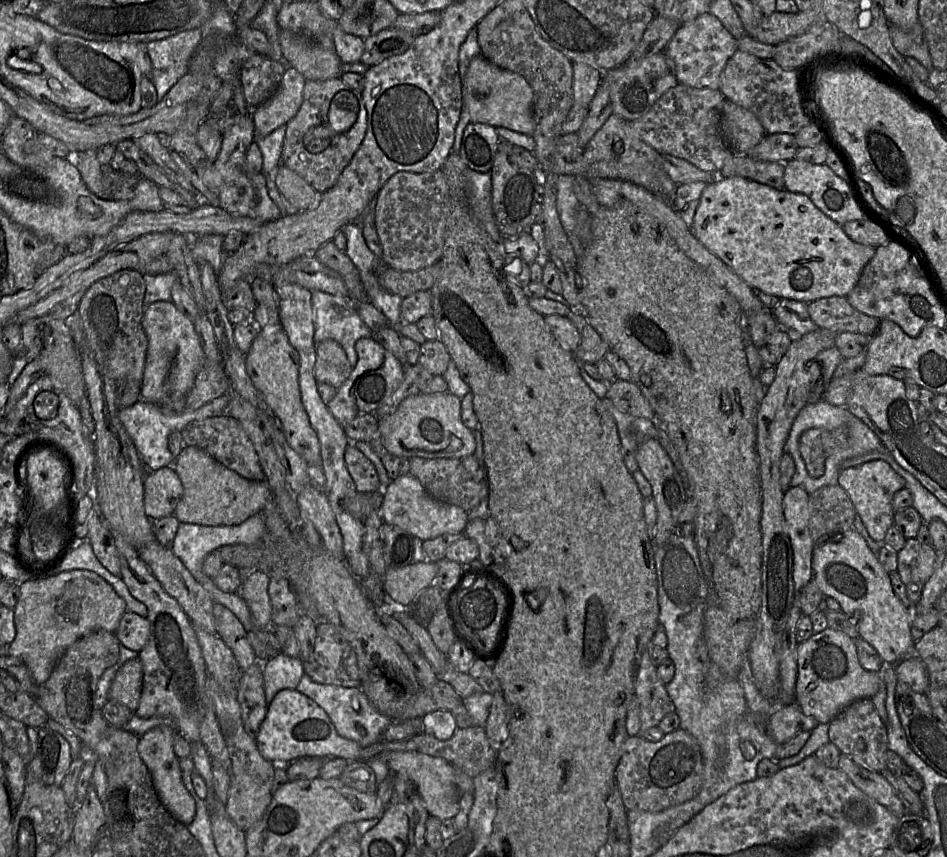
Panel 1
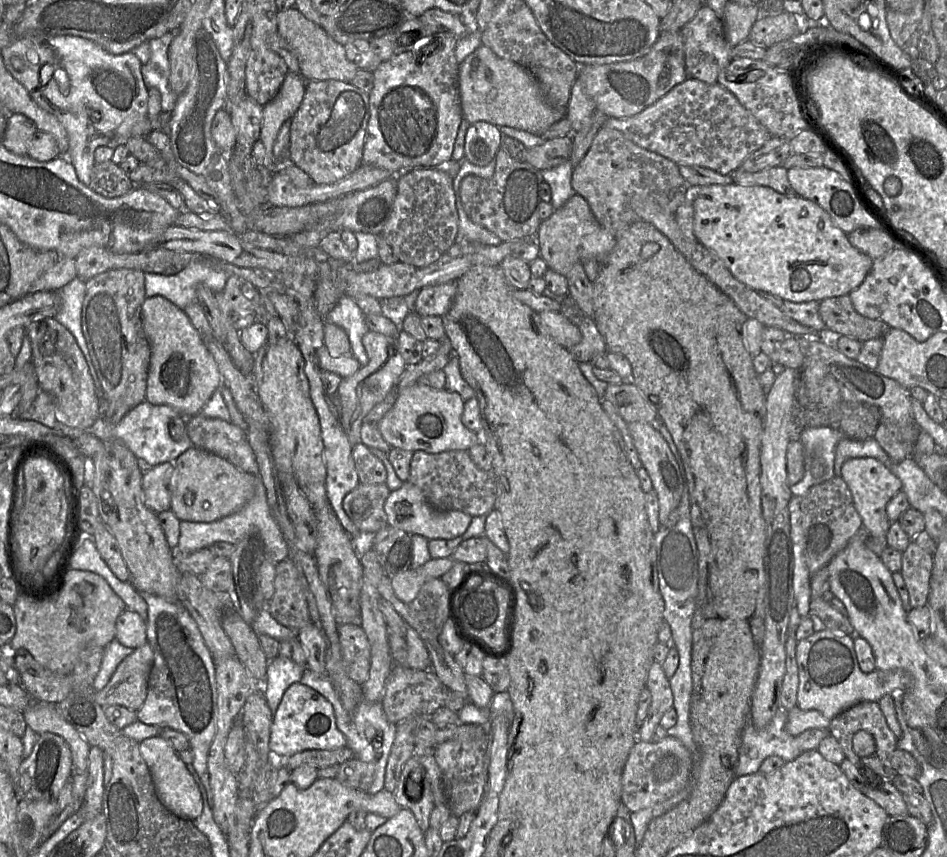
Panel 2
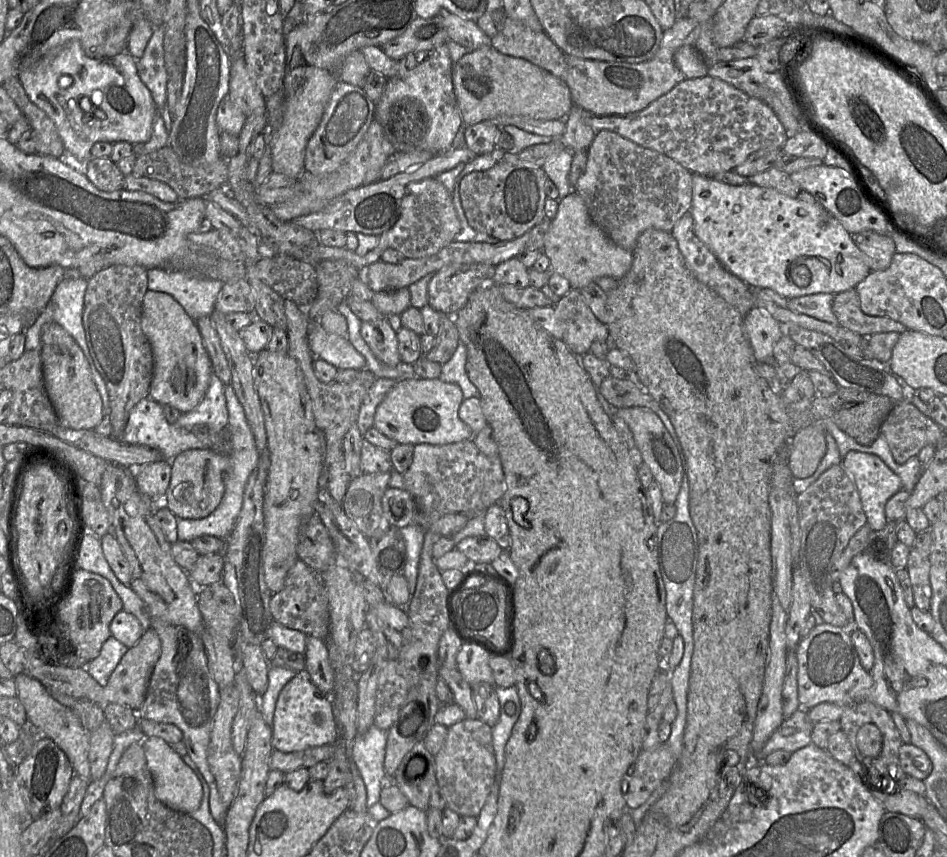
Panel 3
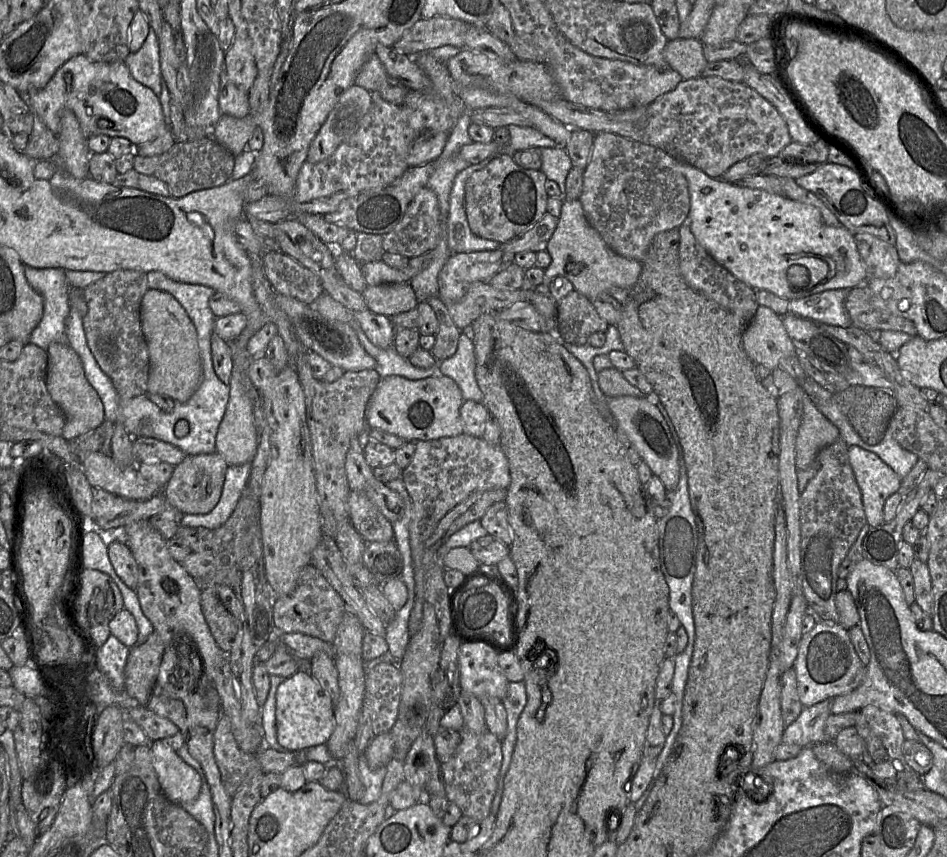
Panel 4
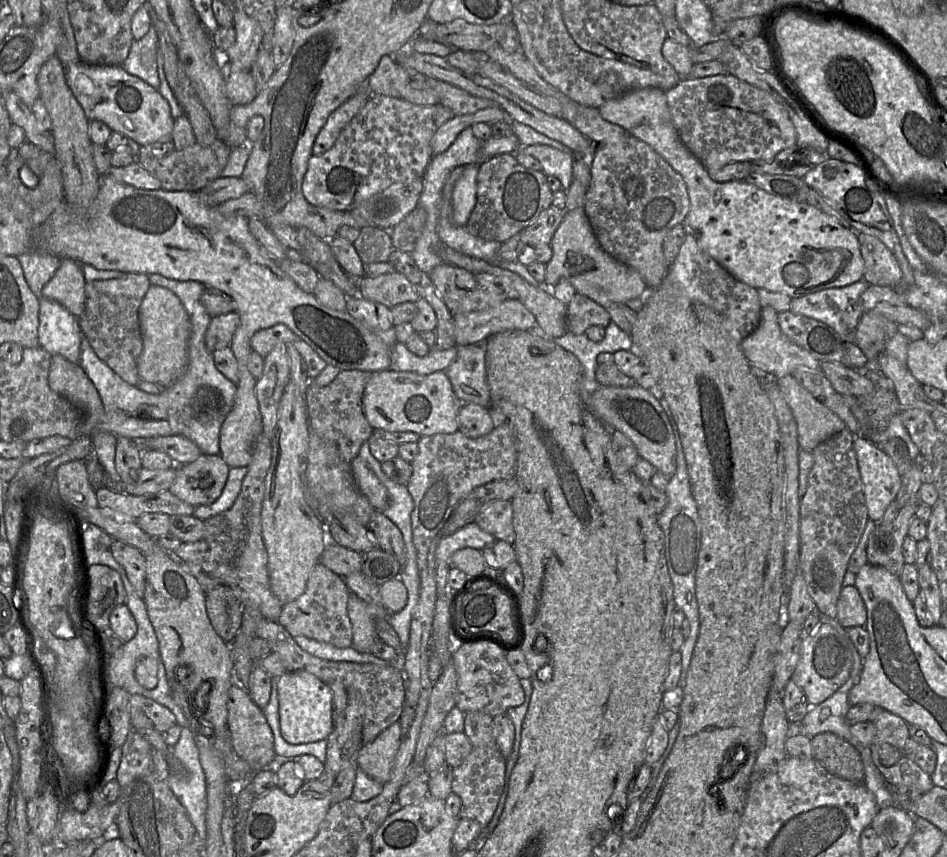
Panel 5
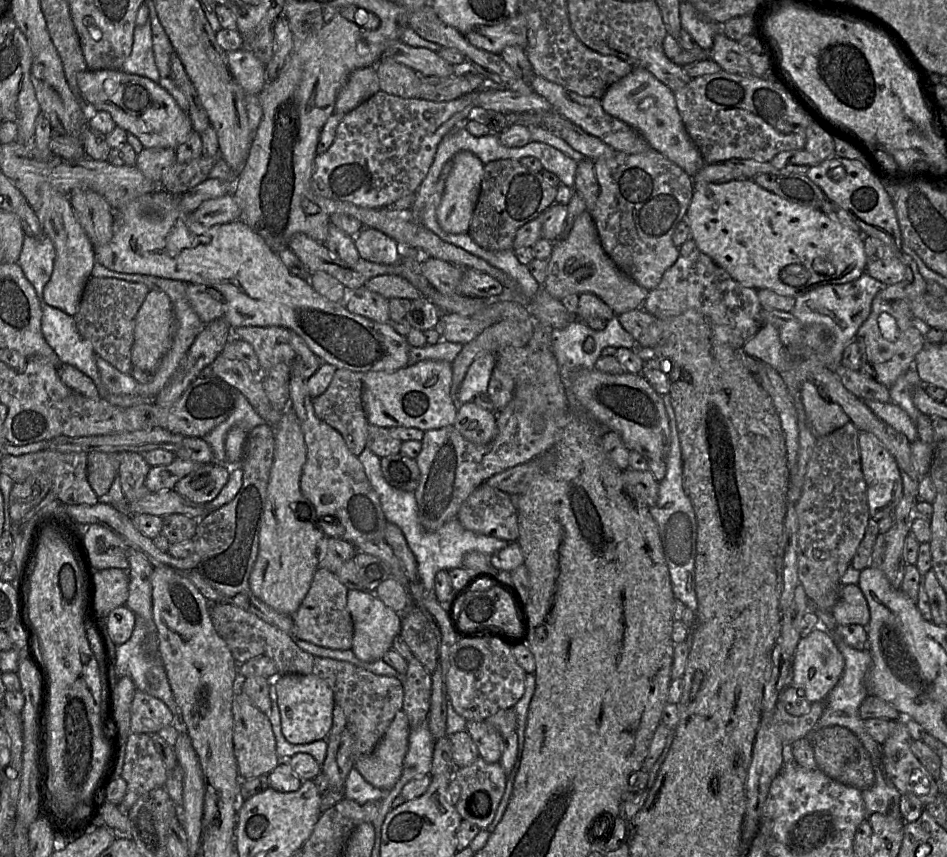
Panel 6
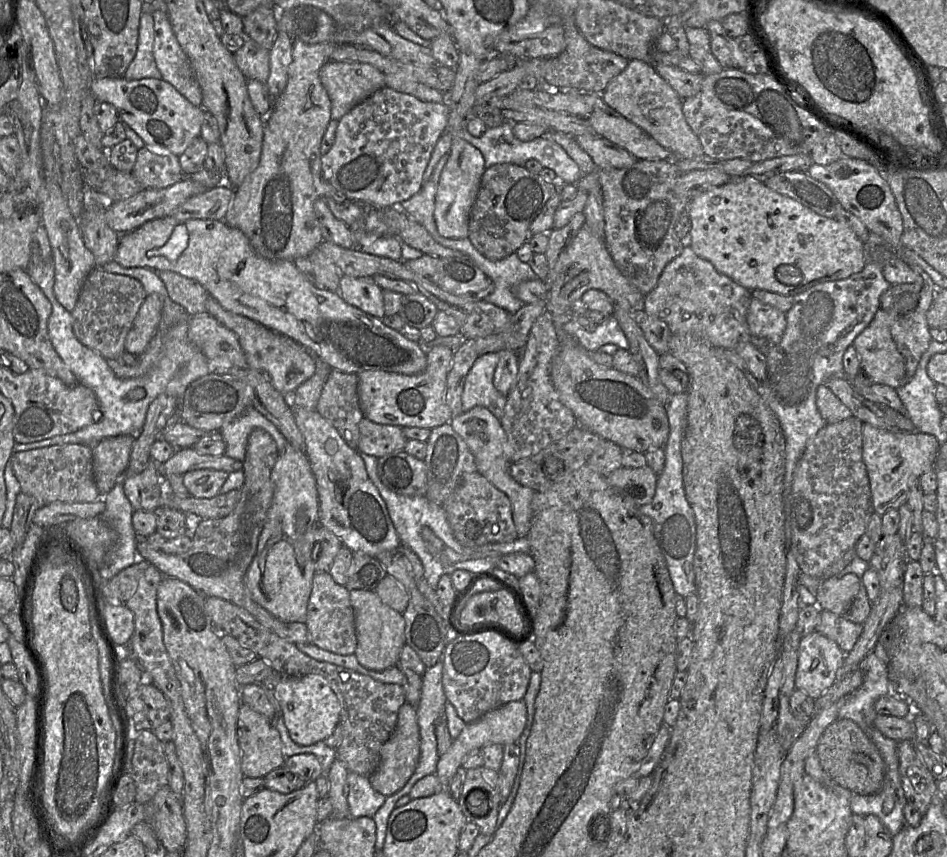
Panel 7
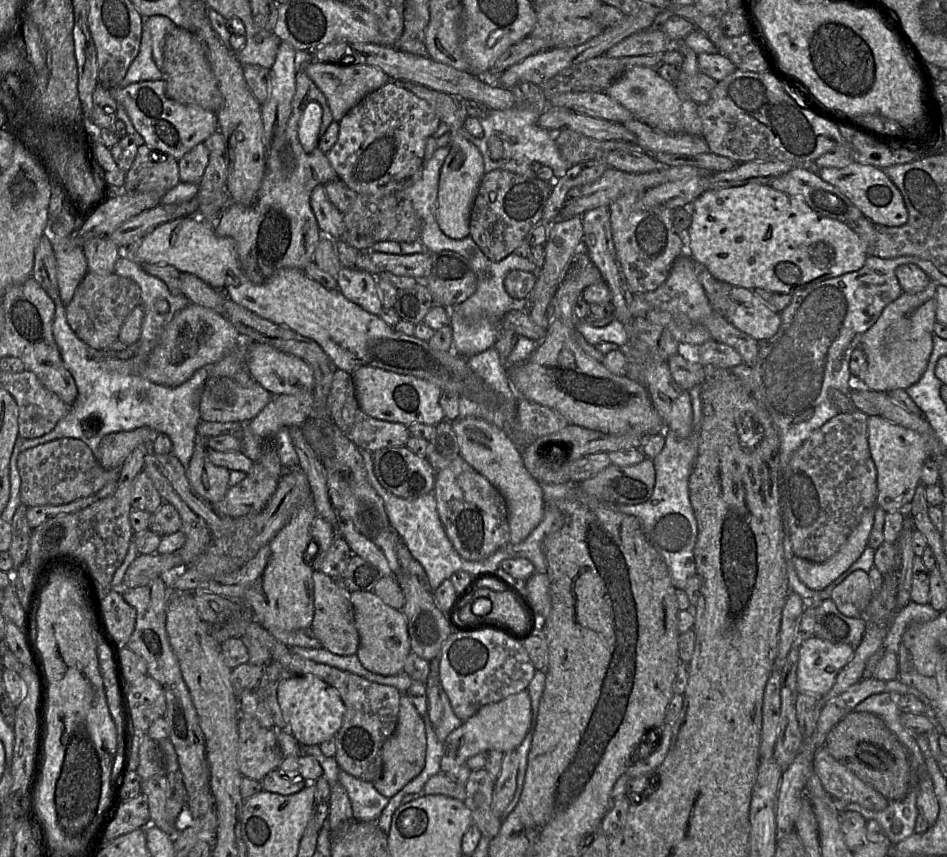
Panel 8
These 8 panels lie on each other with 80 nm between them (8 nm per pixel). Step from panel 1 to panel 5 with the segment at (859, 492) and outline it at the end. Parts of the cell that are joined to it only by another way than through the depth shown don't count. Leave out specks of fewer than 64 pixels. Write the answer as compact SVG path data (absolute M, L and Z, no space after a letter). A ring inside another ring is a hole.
M855 436L853 448L863 482L868 518L874 522L879 522L884 516L887 507L896 500L901 487L902 476L893 460L866 437Z

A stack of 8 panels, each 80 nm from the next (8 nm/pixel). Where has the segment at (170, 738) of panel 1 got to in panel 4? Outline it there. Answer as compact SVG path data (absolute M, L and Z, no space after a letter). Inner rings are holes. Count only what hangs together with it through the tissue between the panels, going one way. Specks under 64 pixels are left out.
M163 740L152 741L149 746L152 763L165 797L176 804L195 800L202 783L198 773Z

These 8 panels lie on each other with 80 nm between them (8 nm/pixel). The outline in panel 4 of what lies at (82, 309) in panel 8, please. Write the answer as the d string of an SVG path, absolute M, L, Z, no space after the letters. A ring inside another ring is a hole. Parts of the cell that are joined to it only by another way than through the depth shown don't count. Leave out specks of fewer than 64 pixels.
M138 270L108 272L103 278L83 289L88 310L82 322L88 347L98 366L111 379L121 400L146 395L148 391L149 353L140 323L141 302L147 290L147 273Z

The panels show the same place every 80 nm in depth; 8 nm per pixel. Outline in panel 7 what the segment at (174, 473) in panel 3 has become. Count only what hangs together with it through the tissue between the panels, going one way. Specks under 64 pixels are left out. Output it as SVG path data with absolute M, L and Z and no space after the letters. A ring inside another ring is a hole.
M209 468L196 469L183 475L183 483L189 494L196 498L213 498L228 478L228 472Z

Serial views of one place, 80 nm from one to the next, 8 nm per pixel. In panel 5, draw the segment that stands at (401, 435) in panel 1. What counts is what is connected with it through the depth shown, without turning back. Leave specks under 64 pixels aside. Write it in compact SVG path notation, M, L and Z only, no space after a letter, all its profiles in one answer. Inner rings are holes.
M391 369L373 372L362 398L365 418L373 430L414 432L420 437L457 431L461 404L444 371L427 375Z

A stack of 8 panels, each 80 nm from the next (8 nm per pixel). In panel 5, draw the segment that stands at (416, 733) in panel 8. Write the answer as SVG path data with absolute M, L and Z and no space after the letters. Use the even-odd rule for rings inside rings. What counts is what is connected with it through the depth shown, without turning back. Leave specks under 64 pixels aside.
M397 721L360 748L355 758L357 767L370 779L384 785L391 778L400 744L401 725Z

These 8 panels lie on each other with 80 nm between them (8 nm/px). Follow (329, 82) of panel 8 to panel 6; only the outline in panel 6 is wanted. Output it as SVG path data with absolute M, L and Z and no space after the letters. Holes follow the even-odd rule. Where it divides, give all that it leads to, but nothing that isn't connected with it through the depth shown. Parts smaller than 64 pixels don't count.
M375 66L357 69L349 75L340 90L334 113L346 114L378 91L380 85Z

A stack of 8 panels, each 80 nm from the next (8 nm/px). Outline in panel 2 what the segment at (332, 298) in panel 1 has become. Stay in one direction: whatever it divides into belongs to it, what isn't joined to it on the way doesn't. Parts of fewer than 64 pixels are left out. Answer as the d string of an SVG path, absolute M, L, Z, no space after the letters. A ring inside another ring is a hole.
M343 295L335 306L323 317L324 322L330 322L343 328L348 336L350 352L357 359L360 367L366 365L368 357L362 343L362 337L370 330L365 322L364 313L355 300Z

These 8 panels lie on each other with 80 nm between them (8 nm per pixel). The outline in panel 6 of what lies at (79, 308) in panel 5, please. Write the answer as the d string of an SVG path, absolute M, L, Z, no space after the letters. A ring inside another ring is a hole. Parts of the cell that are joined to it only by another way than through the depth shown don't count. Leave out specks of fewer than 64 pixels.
M49 183L43 184L40 194L41 206L37 215L56 251L52 275L43 290L43 301L73 317L79 309L84 287L96 263L94 247L77 221L68 195L60 193Z

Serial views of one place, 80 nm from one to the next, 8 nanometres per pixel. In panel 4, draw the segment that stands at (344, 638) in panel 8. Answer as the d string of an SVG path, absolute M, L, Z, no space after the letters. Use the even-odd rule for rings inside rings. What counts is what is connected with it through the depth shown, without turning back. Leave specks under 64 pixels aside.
M309 564L300 572L294 591L286 596L275 598L273 604L274 626L283 633L302 633L333 643L346 610L346 604L340 595L325 577Z

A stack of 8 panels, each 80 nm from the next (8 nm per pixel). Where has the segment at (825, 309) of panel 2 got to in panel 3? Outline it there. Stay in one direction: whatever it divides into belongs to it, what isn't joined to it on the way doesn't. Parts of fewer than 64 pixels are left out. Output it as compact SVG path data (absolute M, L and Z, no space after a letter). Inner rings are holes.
M855 288L835 294L832 310L838 320L838 325L862 336L871 336L883 332L897 332L901 334L907 330L902 323L888 317L865 314L861 310Z

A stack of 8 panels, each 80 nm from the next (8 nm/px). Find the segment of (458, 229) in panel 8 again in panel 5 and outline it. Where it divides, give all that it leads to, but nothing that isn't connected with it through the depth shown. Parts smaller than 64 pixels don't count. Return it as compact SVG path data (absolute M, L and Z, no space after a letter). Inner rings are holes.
M479 165L467 166L455 182L452 191L453 221L466 226L477 201L477 176Z

